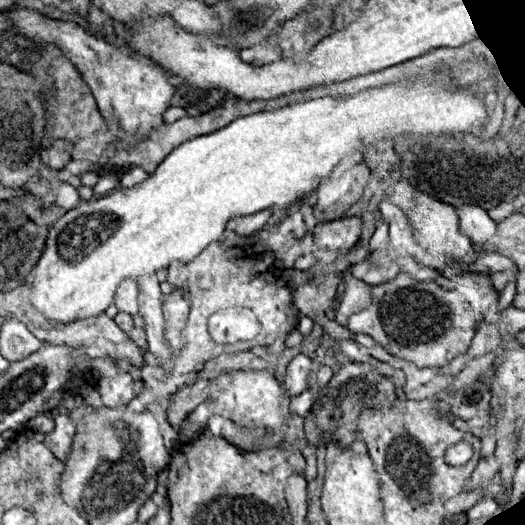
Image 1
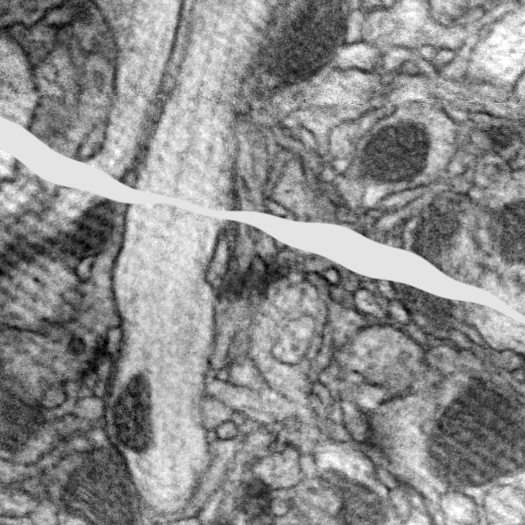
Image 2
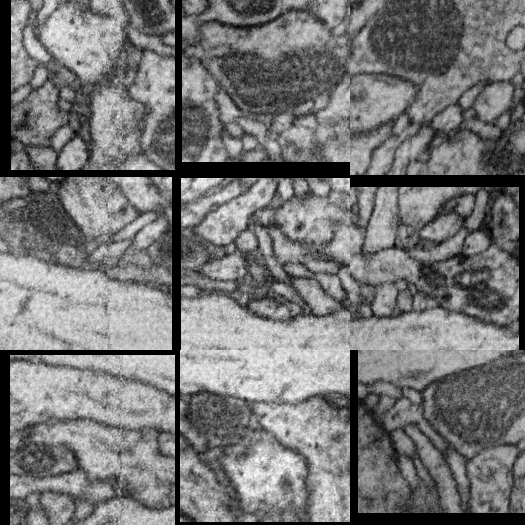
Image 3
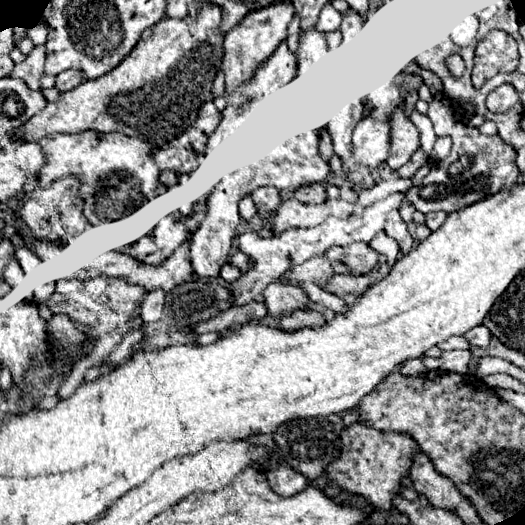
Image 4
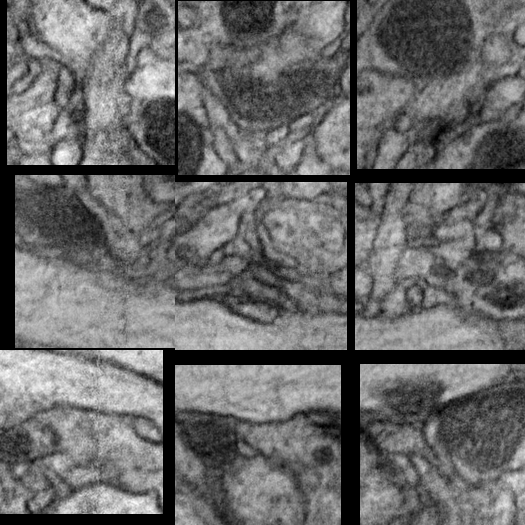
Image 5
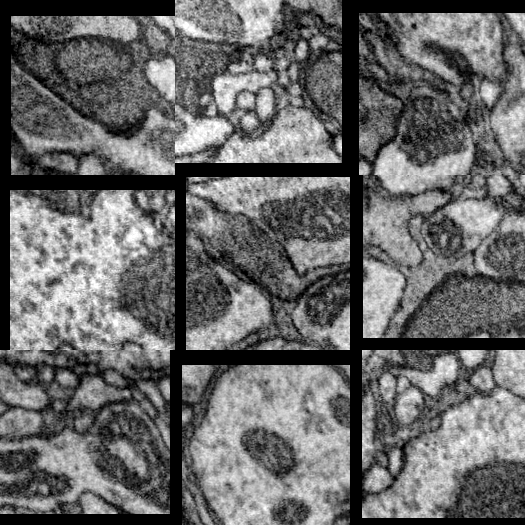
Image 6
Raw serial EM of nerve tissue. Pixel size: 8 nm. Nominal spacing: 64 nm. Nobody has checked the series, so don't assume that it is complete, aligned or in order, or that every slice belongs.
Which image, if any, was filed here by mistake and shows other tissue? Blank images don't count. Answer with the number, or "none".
6

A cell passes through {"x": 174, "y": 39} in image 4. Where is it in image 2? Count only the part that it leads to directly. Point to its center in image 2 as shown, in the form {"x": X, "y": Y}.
{"x": 440, "y": 251}

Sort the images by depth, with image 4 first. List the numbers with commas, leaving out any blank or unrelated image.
4, 3, 5, 2, 1

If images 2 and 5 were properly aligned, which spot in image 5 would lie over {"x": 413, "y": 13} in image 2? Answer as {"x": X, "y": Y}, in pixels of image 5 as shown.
{"x": 22, "y": 109}

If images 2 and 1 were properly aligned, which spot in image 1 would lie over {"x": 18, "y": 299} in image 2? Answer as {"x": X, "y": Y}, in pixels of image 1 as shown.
{"x": 116, "y": 75}

